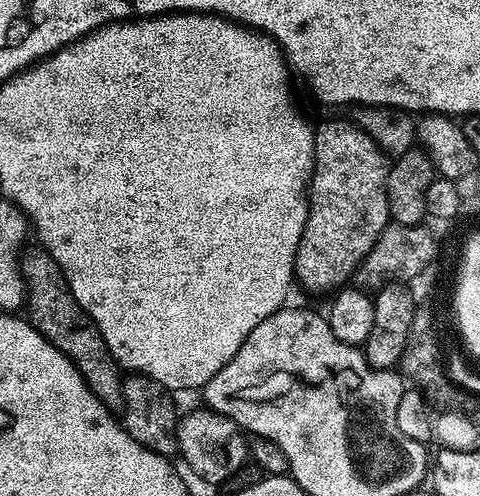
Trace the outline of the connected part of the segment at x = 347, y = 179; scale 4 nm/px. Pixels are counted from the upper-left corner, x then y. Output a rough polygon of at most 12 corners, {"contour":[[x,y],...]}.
{"contour":[[314,125],[295,280],[334,293],[389,223],[388,157]]}

